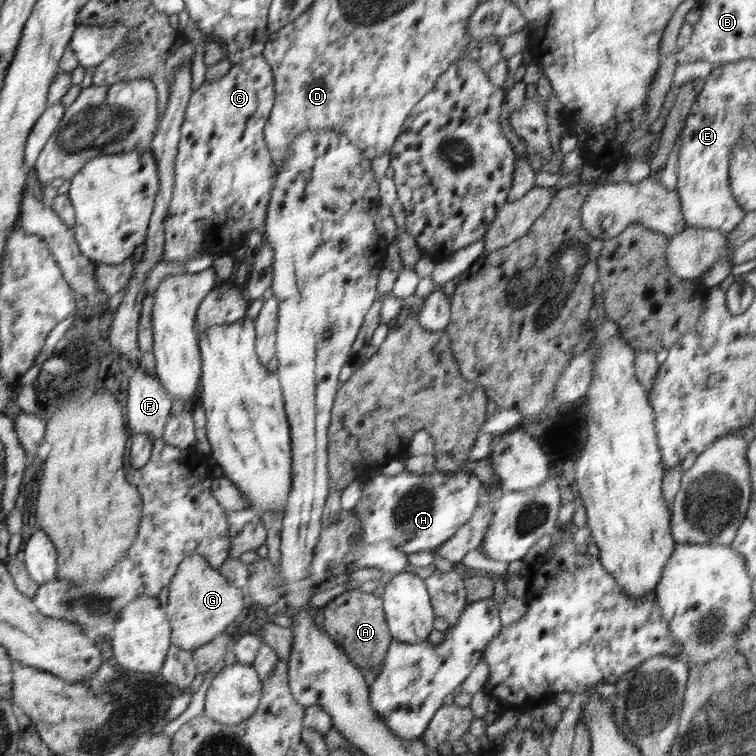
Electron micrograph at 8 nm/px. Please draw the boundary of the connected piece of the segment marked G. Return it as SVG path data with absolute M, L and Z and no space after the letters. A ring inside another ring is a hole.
M200 553L187 556L176 570L169 584L169 596L166 615L170 621L171 645L184 650L196 650L198 647L222 635L240 614L254 613L264 616L262 607L249 598L245 588L230 584L228 578L208 565L208 559Z

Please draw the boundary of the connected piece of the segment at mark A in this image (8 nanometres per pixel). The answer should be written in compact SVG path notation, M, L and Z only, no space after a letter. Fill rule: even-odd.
M359 589L345 591L325 606L324 631L344 649L350 661L370 674L382 664L392 642L383 610L382 595L362 592Z

